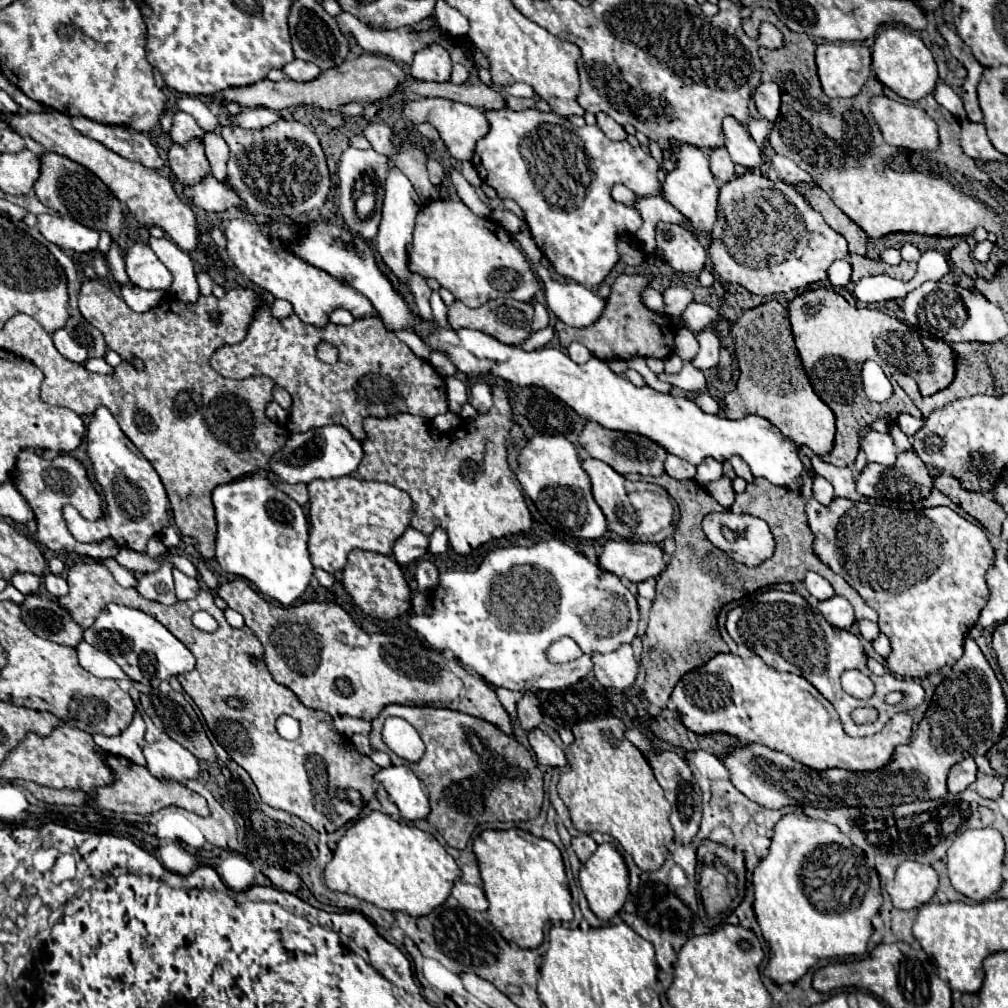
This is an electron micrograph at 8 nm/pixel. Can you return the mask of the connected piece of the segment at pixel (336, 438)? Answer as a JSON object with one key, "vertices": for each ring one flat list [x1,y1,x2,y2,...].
{"vertices":[[326,425,320,429,310,429,306,433,290,435,290,439,286,441,286,447,270,459,270,471,280,481,286,481,286,483,310,483,314,479,334,479,334,477,352,475,356,471,356,467,360,465,362,457,364,457,364,449,362,449,360,439,354,439,352,433,342,425]]}

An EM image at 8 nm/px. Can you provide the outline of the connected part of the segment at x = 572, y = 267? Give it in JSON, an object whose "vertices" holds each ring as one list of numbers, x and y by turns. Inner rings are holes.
{"vertices":[[502,109,488,111,486,119,490,123,490,131,476,143,472,157,472,165,476,167,478,175,498,193,498,197,514,199,520,205,534,243,552,263,558,275,574,279,586,287,598,287,620,259,616,237,620,233,636,233,642,225,640,213,630,205,614,201,610,189,622,183,638,197,658,195,660,181,656,177,658,163,654,157,640,147,632,147,628,141,610,141,598,125,574,127,568,119,556,113,542,113,538,109,518,113,512,109]]}

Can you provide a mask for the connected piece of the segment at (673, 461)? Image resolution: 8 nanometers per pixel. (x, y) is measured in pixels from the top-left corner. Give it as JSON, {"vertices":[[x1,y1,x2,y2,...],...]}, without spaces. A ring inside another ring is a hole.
{"vertices":[[676,455,666,457,664,469,674,479,694,479,694,475,696,475,696,467,688,465,688,461,684,461,684,459,676,457]]}

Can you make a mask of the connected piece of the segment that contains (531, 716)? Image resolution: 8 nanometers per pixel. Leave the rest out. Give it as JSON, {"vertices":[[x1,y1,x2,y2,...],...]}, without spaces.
{"vertices":[[526,691,522,699,518,701,518,719,524,731,532,731,534,727,542,725,542,713,540,713,540,701,534,697,534,693]]}

